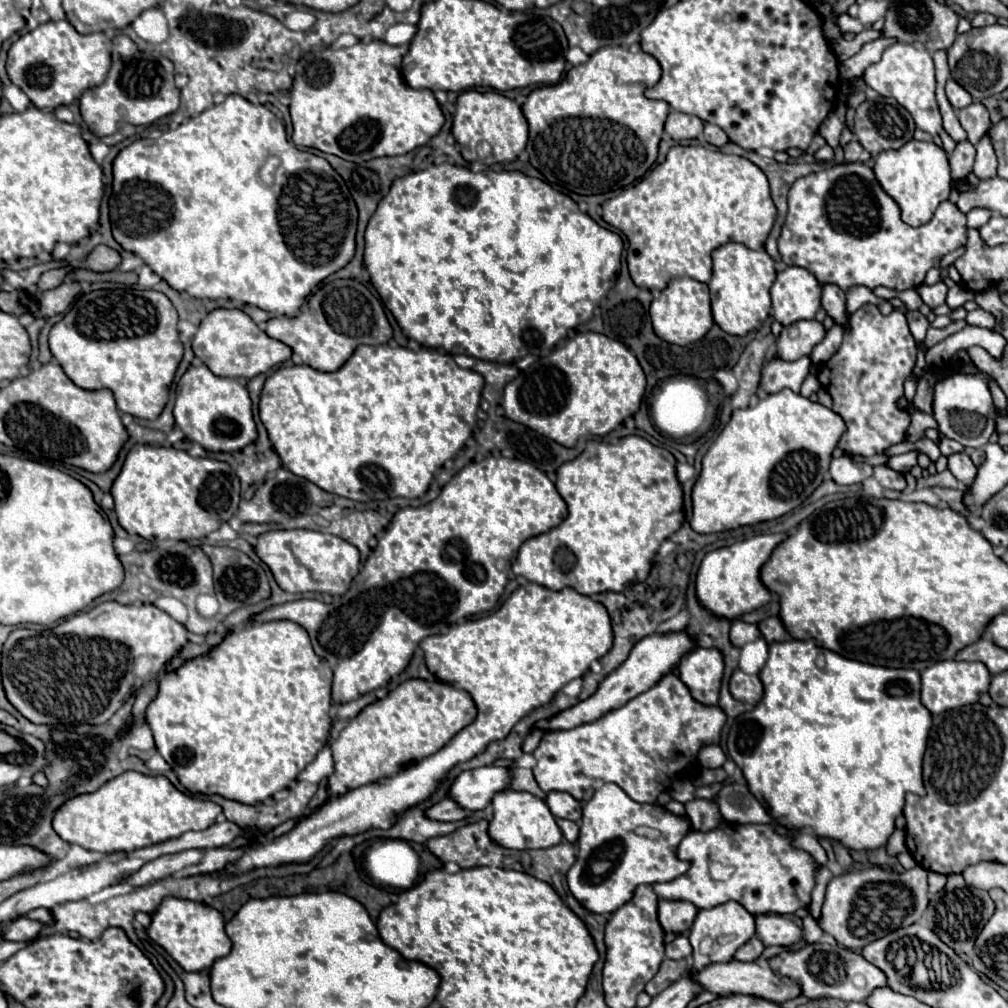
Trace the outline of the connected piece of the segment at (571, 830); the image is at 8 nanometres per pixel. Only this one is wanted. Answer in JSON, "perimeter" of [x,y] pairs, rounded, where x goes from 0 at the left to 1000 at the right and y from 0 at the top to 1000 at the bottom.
{"perimeter":[[[557,812],[553,813],[553,817],[555,817],[559,829],[561,829],[566,837],[570,837],[572,831],[574,831],[574,819],[572,819],[570,815],[566,815],[566,813],[557,813]]]}

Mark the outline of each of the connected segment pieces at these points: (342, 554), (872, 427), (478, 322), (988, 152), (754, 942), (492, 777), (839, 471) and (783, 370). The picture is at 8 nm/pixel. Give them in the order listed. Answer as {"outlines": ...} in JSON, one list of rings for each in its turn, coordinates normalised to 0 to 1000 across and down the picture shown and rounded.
{"outlines":[[[[271,526],[255,534],[253,548],[269,563],[275,579],[283,587],[318,587],[336,591],[342,589],[348,575],[356,567],[356,546],[344,536],[311,526]]],[[[858,302],[842,315],[842,325],[836,331],[836,339],[832,347],[826,351],[822,359],[818,359],[813,365],[813,373],[811,373],[814,383],[820,385],[820,389],[826,393],[826,407],[840,421],[840,429],[834,433],[832,444],[836,444],[842,450],[866,452],[866,450],[874,450],[886,440],[898,438],[902,409],[890,403],[890,395],[896,393],[896,379],[904,371],[908,353],[910,353],[910,343],[906,331],[902,329],[900,315],[894,308],[886,308],[882,313],[876,313],[868,302]]],[[[436,163],[436,165],[428,165],[428,167],[424,167],[424,169],[410,171],[410,173],[404,173],[404,175],[394,177],[394,179],[388,183],[386,192],[376,200],[372,212],[368,214],[368,218],[366,218],[366,222],[364,222],[364,228],[362,228],[362,266],[364,266],[366,272],[368,272],[368,282],[374,286],[374,290],[376,290],[380,302],[384,304],[384,308],[388,308],[388,312],[392,313],[392,317],[394,317],[394,321],[398,323],[400,331],[402,331],[404,335],[414,337],[414,339],[420,341],[420,343],[441,345],[445,351],[461,351],[461,353],[469,353],[469,355],[485,357],[485,359],[495,359],[495,361],[515,357],[515,355],[519,355],[519,353],[523,353],[523,351],[527,351],[527,353],[543,353],[543,349],[547,349],[549,343],[551,343],[566,325],[570,325],[572,321],[582,319],[582,317],[588,313],[590,304],[592,304],[592,302],[596,300],[596,296],[606,288],[606,284],[608,284],[608,280],[610,280],[610,276],[612,276],[612,270],[614,270],[614,266],[616,266],[618,238],[616,238],[614,232],[610,232],[610,230],[606,230],[606,228],[602,228],[602,226],[596,226],[584,212],[576,210],[574,204],[572,204],[564,194],[561,194],[561,192],[549,188],[543,181],[539,181],[539,179],[535,179],[535,177],[525,177],[525,175],[521,175],[521,173],[517,173],[517,171],[489,171],[489,169],[481,169],[481,171],[485,171],[485,173],[467,171],[465,167],[457,167],[457,165],[449,165],[449,163]]],[[[977,131],[973,135],[973,139],[967,143],[969,147],[969,155],[967,155],[967,165],[965,171],[971,179],[979,179],[989,175],[989,157],[987,157],[987,149],[981,137],[981,131]]],[[[745,931],[737,940],[733,940],[733,944],[729,946],[729,950],[735,952],[735,954],[747,954],[747,952],[751,952],[755,948],[757,940],[759,938],[757,938],[757,935],[753,931]]],[[[479,760],[457,766],[447,780],[447,792],[461,804],[479,804],[493,786],[507,778],[507,764],[499,760]]],[[[826,454],[824,464],[822,464],[824,474],[834,480],[834,482],[844,482],[844,480],[854,480],[858,474],[866,470],[866,464],[856,458],[846,458],[844,454]]],[[[795,353],[793,357],[775,357],[769,355],[765,359],[761,359],[761,363],[757,365],[757,387],[761,391],[765,389],[773,389],[777,385],[785,385],[787,389],[793,389],[797,377],[803,373],[803,365],[805,365],[805,355],[803,353]]]]}

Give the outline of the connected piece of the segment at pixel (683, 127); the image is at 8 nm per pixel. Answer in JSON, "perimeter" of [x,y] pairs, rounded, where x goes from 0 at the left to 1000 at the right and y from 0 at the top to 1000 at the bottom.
{"perimeter":[[[664,111],[662,121],[660,121],[660,131],[668,139],[688,139],[697,131],[697,119],[686,113],[678,111]]]}

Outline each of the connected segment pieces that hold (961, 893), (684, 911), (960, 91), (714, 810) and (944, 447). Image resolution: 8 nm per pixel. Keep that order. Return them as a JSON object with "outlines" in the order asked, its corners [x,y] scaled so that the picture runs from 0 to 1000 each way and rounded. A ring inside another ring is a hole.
{"outlines":[[[[943,867],[939,871],[939,879],[932,887],[924,889],[922,901],[918,905],[918,915],[949,946],[961,946],[965,942],[967,931],[971,929],[979,913],[985,909],[985,905],[987,905],[987,897],[977,883],[959,879],[953,867]]],[[[654,893],[654,915],[660,925],[680,925],[686,921],[693,901],[682,893]]],[[[945,77],[939,79],[939,83],[938,83],[938,91],[939,91],[939,97],[941,97],[941,101],[945,103],[947,109],[957,107],[957,105],[961,105],[961,103],[965,101],[963,93],[961,93],[957,87],[953,87]]],[[[686,794],[680,798],[680,802],[682,802],[682,810],[686,812],[686,817],[689,823],[703,825],[705,821],[717,815],[717,810],[709,794]]],[[[934,435],[932,444],[934,444],[934,450],[936,450],[936,452],[943,452],[943,450],[947,450],[947,448],[957,448],[957,444],[955,444],[953,440],[949,440],[947,437],[939,437],[939,435]]]]}

